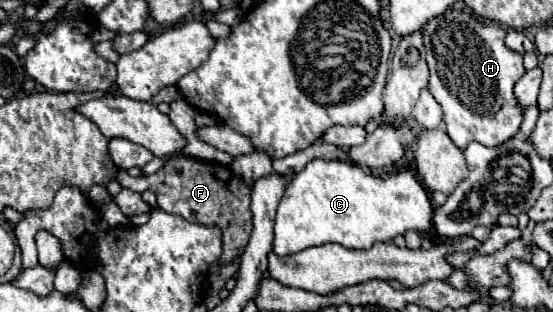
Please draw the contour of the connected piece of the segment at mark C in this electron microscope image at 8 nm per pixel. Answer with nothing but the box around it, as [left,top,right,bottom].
[273,158,433,256]

